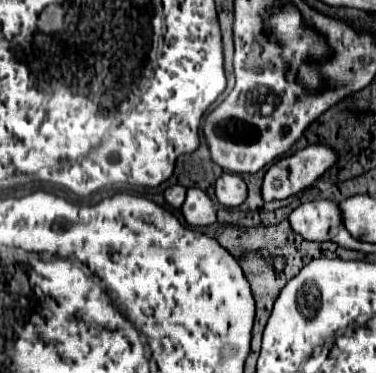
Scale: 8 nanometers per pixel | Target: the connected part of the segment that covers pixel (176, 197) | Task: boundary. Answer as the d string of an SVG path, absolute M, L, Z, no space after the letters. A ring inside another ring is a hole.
M176 184L176 186L172 186L172 188L168 188L168 190L164 192L164 198L166 198L166 202L168 202L170 206L180 208L180 206L184 204L184 198L186 198L186 188L180 186L180 184Z

